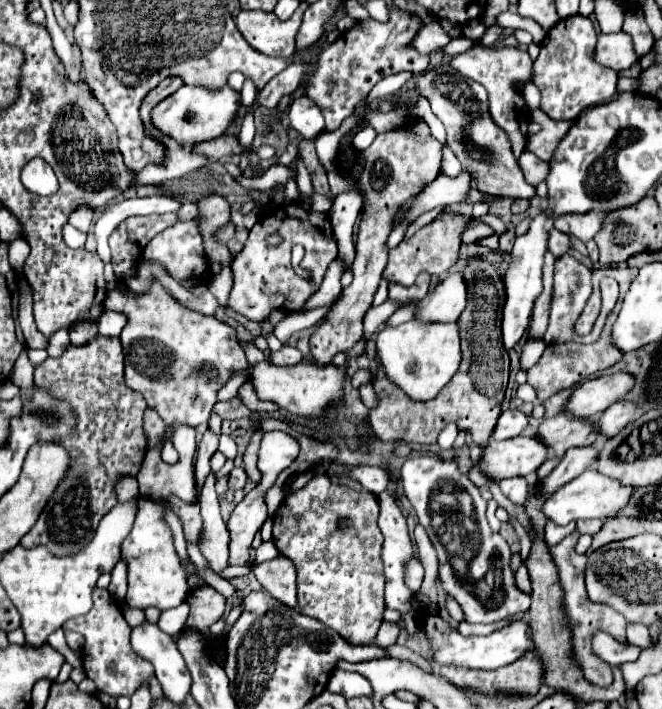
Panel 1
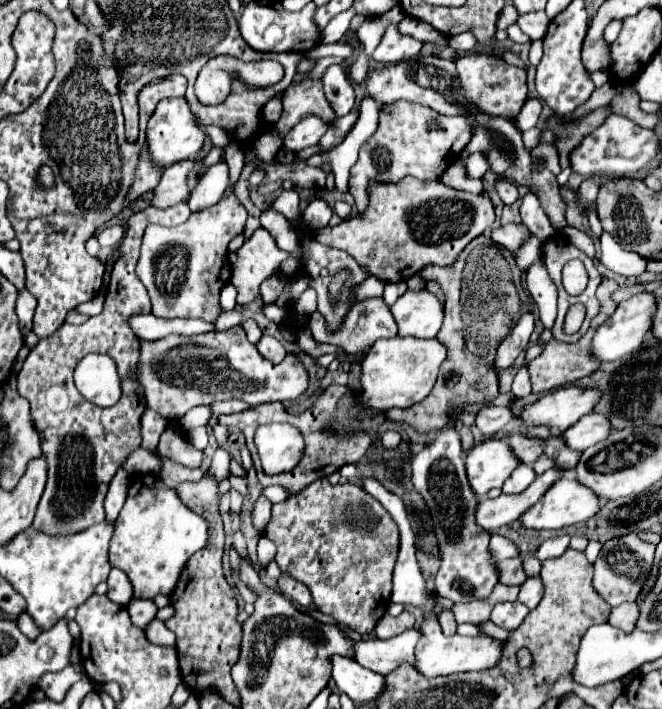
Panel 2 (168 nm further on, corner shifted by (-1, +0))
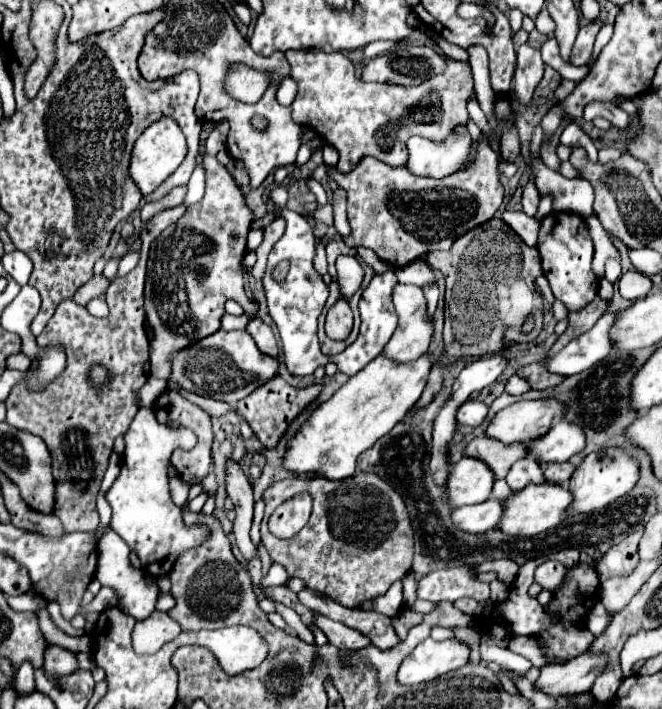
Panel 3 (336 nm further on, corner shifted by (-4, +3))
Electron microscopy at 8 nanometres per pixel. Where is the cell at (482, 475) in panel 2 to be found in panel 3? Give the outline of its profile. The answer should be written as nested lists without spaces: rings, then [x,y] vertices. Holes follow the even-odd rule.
[[[464,457],[454,463],[446,485],[446,497],[450,507],[474,505],[490,499],[496,479],[488,469],[490,467],[486,463],[480,463],[480,459]]]

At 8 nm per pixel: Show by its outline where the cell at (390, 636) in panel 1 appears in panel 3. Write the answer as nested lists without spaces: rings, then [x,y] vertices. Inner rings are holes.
[[[412,609],[398,611],[398,615],[392,617],[392,625],[394,625],[394,631],[396,631],[398,639],[404,641],[406,635],[408,635],[408,629],[418,625],[420,621],[422,621],[422,613],[418,613],[418,611],[412,611]]]

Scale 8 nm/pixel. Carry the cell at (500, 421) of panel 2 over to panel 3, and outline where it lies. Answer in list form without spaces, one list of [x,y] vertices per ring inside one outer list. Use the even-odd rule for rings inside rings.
[[[472,399],[472,401],[468,401],[468,403],[464,403],[464,405],[460,407],[460,411],[458,411],[456,419],[458,419],[458,423],[460,423],[460,425],[478,427],[478,425],[482,425],[482,423],[486,421],[488,411],[490,411],[490,407],[488,407],[486,403]]]

